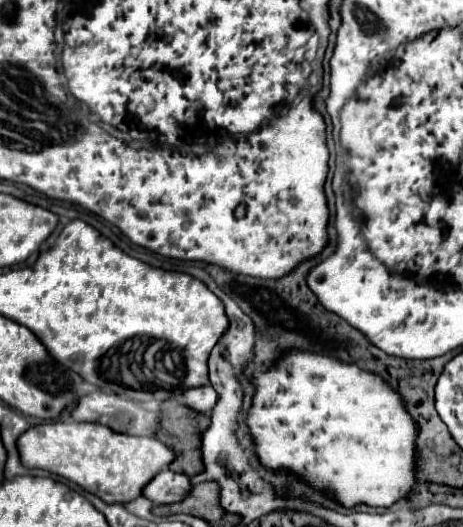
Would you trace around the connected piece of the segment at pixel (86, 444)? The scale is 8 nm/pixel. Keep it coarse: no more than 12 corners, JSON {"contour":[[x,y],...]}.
{"contour":[[43,423],[25,467],[127,503],[175,457],[155,437]]}

